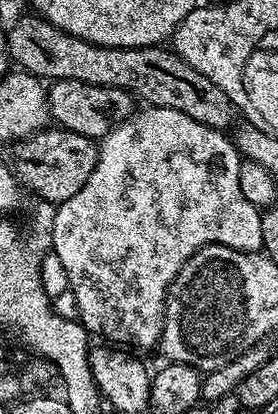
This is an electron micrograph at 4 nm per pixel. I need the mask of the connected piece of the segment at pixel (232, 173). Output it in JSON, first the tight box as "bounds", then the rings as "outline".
{"bounds":[49,106,262,347],"outline":[[[156,106],[140,109],[127,121],[116,126],[114,130],[110,130],[98,143],[98,148],[97,168],[93,168],[93,176],[89,176],[89,180],[85,180],[85,188],[81,188],[81,192],[77,192],[77,196],[69,196],[69,200],[55,206],[55,219],[49,231],[49,246],[53,254],[55,250],[55,258],[59,261],[60,268],[67,273],[71,294],[75,297],[76,304],[79,305],[78,321],[82,322],[92,335],[100,334],[103,337],[100,339],[111,344],[126,344],[128,347],[154,347],[163,331],[163,304],[167,301],[167,290],[171,286],[171,281],[177,276],[177,272],[181,272],[185,260],[189,260],[189,256],[193,256],[193,252],[197,252],[209,244],[221,244],[234,250],[248,252],[262,251],[261,210],[260,207],[249,204],[249,200],[245,200],[245,196],[241,193],[241,180],[239,179],[241,155],[235,149],[234,141],[224,131],[209,128],[205,124],[185,116],[185,112]]]}

